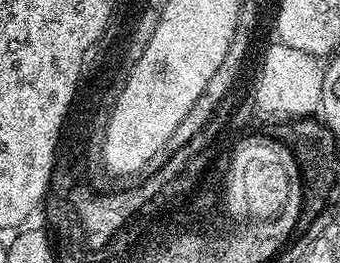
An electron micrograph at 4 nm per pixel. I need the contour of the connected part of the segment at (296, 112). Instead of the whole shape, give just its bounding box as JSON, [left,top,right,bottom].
[253,41,323,118]

